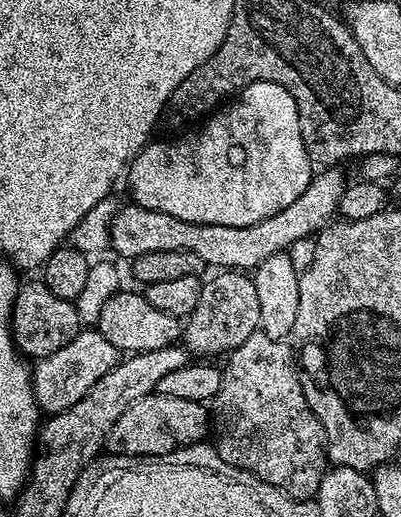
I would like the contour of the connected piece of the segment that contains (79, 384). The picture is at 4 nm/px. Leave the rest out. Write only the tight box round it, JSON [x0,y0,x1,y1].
[33,328,120,414]

